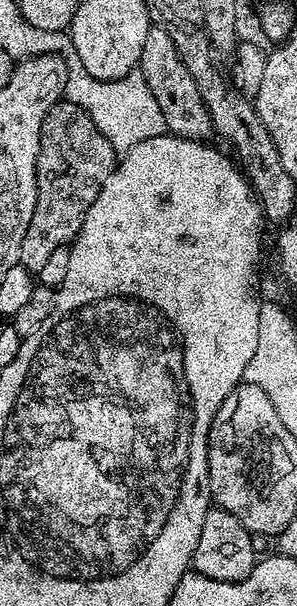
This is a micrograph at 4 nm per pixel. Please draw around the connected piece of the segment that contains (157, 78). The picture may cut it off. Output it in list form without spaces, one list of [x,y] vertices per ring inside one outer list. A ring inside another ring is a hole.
[[[150,25],[147,32],[147,44],[143,44],[139,73],[147,80],[147,88],[151,88],[151,96],[163,108],[165,129],[178,138],[192,138],[194,140],[208,139],[208,134],[213,130],[213,121],[199,96],[199,88],[195,80],[191,80],[191,72],[187,72],[187,64],[171,44],[171,36],[162,26]]]

